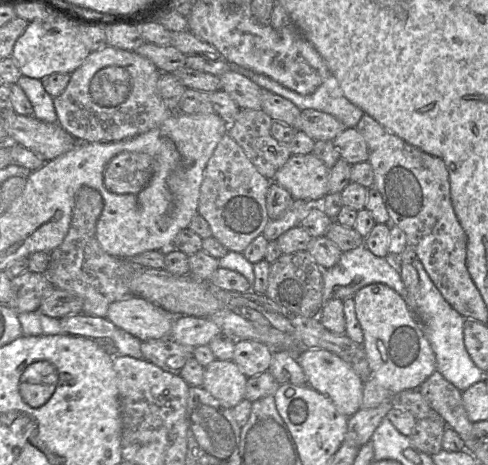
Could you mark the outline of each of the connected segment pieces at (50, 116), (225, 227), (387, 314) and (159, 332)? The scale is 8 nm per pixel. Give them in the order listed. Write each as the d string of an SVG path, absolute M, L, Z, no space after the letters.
M22 75L17 84L31 102L34 110L33 116L44 122L58 122L58 116L54 107L54 97L46 92L41 80Z
M226 133L204 170L198 213L208 222L212 237L228 251L242 253L269 222L266 197L273 181L258 172L243 149Z
M381 283L364 286L355 293L353 299L370 367L370 378L363 385L361 408L374 408L391 400L399 392L419 389L436 371L436 357L405 300L395 290Z
M132 296L113 302L106 318L141 341L170 338L176 316L144 298Z

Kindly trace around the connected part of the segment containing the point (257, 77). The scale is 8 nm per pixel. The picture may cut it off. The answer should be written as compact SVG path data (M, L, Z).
M229 63L229 65L232 71L249 78L261 88L290 100L300 110L313 109L328 113L342 122L346 128L357 126L364 115L364 111L344 95L337 78L332 74L314 93L301 95L266 75L256 73L235 63Z

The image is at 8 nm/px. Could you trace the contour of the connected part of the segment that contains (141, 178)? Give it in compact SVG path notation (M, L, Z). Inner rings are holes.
M124 151L113 157L104 171L104 185L115 194L137 194L157 171L155 158L143 152Z

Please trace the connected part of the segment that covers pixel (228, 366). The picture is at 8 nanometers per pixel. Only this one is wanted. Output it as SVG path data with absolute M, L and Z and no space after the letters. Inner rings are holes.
M215 359L204 370L203 388L226 407L234 408L245 399L247 376L233 360L222 361Z

